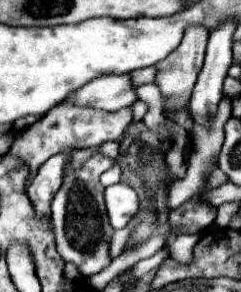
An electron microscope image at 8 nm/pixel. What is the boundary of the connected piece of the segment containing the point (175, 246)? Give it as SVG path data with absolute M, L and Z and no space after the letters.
M183 233L181 237L173 237L171 239L171 257L173 259L179 259L181 263L187 263L191 259L191 253L193 253L193 247L195 243L199 241L199 233Z

